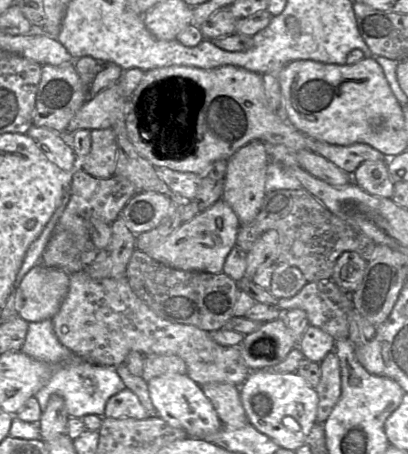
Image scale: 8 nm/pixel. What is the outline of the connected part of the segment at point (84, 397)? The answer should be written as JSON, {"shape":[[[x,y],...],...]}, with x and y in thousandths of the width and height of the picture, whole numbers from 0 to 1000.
{"shape":[[[125,705],[71,711],[51,773],[132,811],[120,839],[86,868],[105,907],[123,874],[140,868],[157,879],[169,919],[201,921],[223,912],[252,919],[265,879],[309,855],[284,808],[221,800],[154,762],[135,738]]]}

